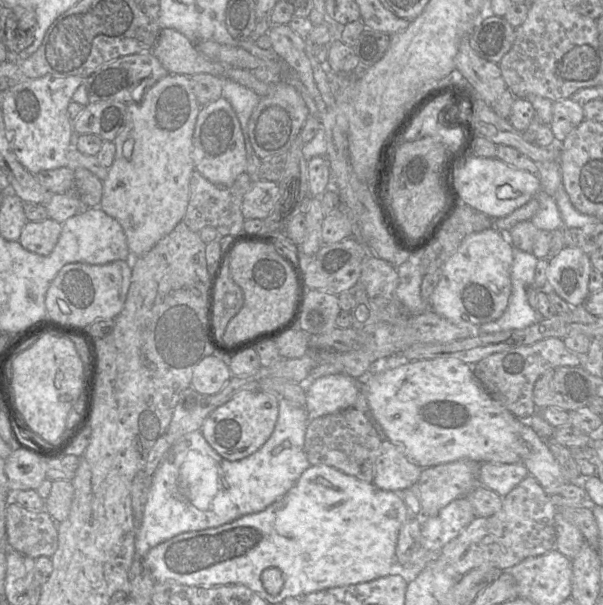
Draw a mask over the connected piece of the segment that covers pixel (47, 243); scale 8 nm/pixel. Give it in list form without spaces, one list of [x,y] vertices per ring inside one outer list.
[[[53,219],[28,221],[18,242],[29,252],[48,256],[55,248],[62,231],[62,224]]]

